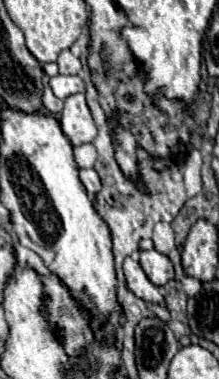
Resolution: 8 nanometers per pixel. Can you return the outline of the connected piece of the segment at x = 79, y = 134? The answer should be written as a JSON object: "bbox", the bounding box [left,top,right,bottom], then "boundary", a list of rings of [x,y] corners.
{"bbox":[60,94,96,146],"boundary":[[[74,94],[64,100],[64,110],[60,114],[62,132],[68,136],[72,146],[80,146],[84,142],[92,142],[96,136],[96,126],[92,122],[92,114],[86,106],[84,94]]]}

